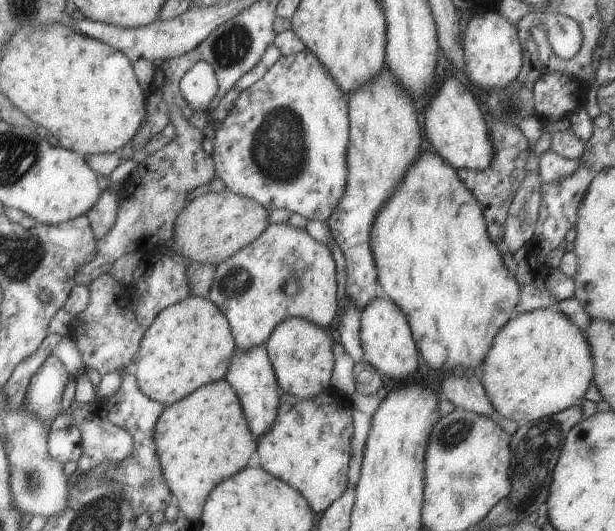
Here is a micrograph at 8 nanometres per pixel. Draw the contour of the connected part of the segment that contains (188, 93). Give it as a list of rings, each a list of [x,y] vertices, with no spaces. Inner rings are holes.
[[[205,61],[195,63],[182,76],[180,89],[188,108],[210,111],[210,102],[218,91],[218,78],[214,68]]]

